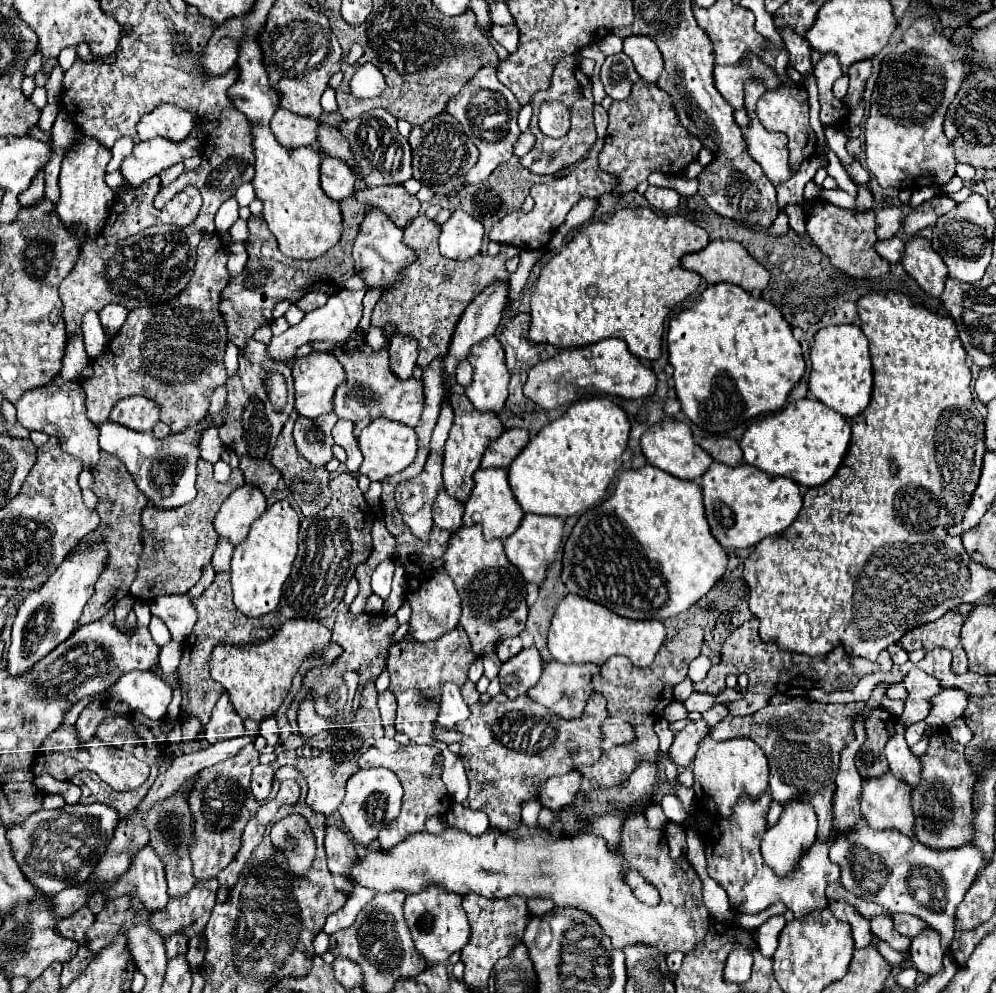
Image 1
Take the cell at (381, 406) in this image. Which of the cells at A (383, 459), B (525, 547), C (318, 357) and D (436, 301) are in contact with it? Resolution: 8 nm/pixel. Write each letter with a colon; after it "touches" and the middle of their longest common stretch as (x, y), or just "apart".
A: touches (377, 418)
B: apart
C: touches (340, 381)
D: touches (391, 323)

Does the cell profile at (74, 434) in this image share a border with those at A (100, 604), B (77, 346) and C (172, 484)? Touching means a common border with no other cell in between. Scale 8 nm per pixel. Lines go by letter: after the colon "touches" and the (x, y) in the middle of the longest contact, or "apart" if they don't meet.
A: touches (97, 462)
B: touches (67, 381)
C: touches (97, 438)

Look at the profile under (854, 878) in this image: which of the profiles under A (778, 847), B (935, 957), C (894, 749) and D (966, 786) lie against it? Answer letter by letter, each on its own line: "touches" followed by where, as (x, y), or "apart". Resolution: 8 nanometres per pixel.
A: apart
B: touches (939, 937)
C: apart
D: touches (937, 848)

